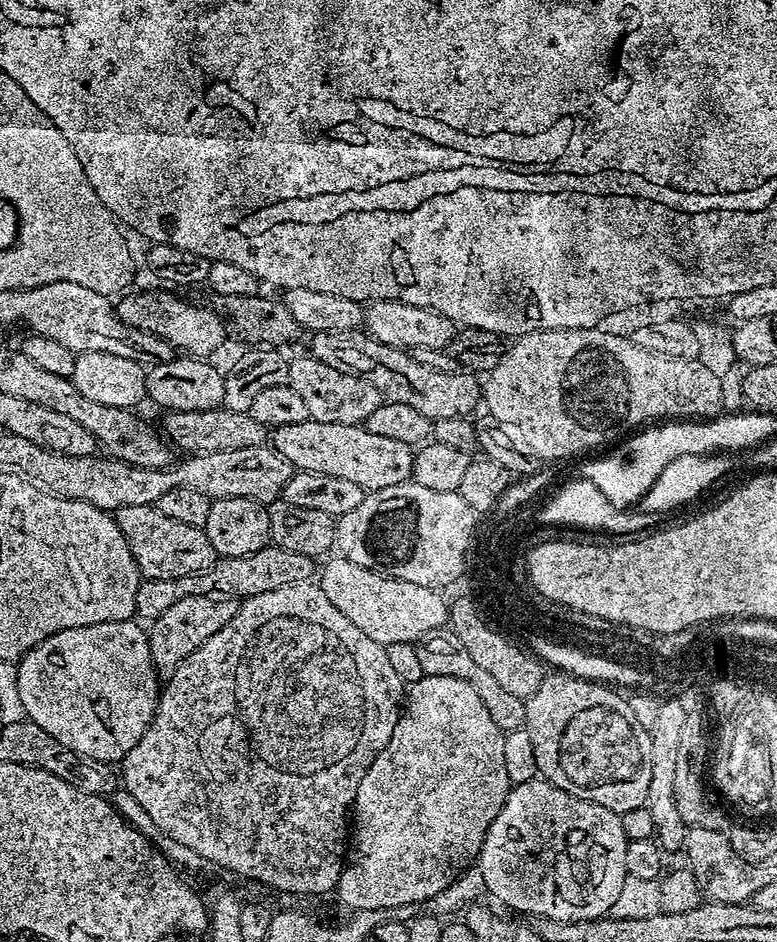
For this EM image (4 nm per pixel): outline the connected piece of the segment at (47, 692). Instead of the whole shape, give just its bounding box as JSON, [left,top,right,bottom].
[18,618,160,761]

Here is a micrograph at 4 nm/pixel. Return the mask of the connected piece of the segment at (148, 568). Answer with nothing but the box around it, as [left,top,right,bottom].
[118,504,217,580]

